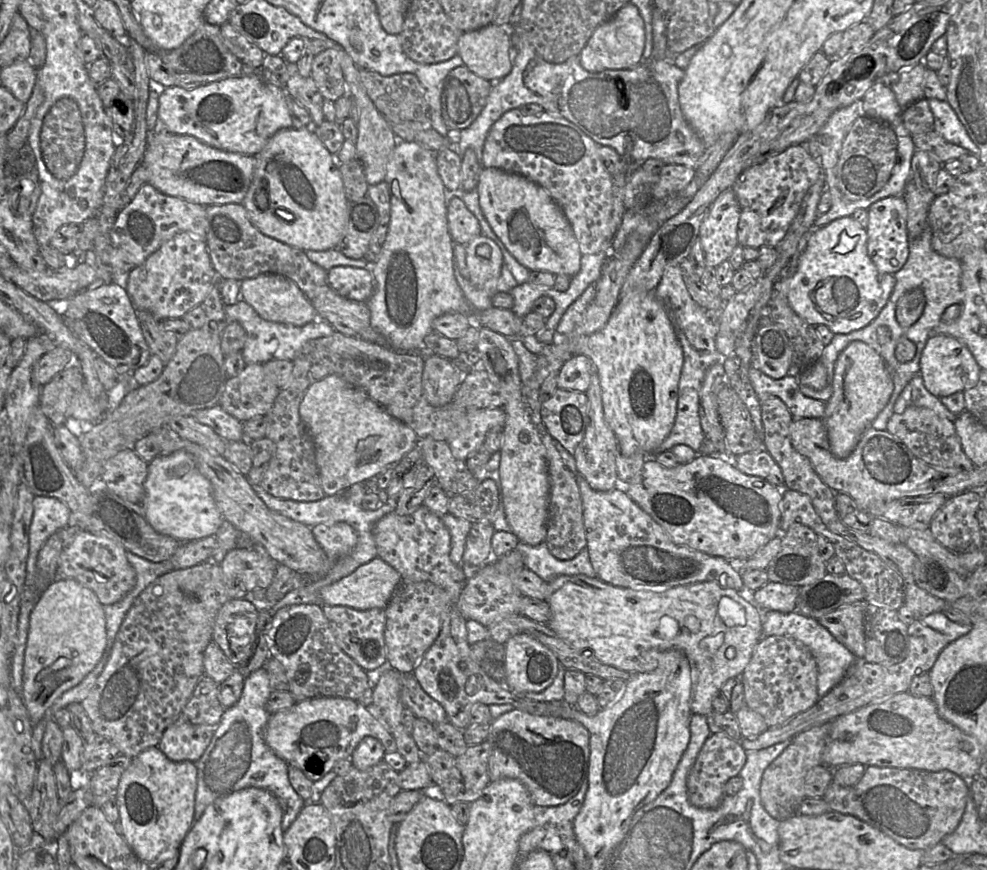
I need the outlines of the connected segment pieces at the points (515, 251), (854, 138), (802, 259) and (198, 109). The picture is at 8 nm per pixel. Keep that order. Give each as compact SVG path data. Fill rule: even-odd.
M483 167L477 185L480 208L510 254L530 271L546 271L570 278L581 268L582 253L561 207L539 184L516 173Z
M860 116L846 135L838 163L838 188L847 201L868 199L880 191L889 180L897 160L897 137L892 126L880 119Z
M852 217L838 218L828 225L817 228L816 230L810 232L807 245L798 258L796 271L791 277L789 277L787 292L787 300L790 307L805 322L812 326L823 324L827 326L828 329L834 334L848 334L854 330L859 330L871 323L887 304L889 297L895 287L896 280L894 275L880 272L873 264L867 252L867 239L868 236L866 229L857 223Z
M258 73L227 78L187 90L172 86L161 88L158 118L170 133L189 135L214 148L257 155L279 130L292 128L286 102L287 93L265 81Z

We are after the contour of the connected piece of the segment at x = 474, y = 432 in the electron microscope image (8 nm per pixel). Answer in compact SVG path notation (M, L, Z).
M486 408L477 411L468 411L460 421L460 430L448 444L454 458L465 461L480 445L484 444L487 432L494 427L505 424L503 408Z

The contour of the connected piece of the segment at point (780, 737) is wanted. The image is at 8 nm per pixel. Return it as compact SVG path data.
M921 618L908 625L909 652L904 660L896 664L869 663L857 661L847 676L808 710L797 714L779 726L769 727L752 739L742 738L740 744L747 751L767 748L776 743L792 739L800 732L820 726L844 714L853 712L871 703L882 701L892 695L907 692L912 679L919 674L930 672L941 651L950 643L948 637L926 626Z

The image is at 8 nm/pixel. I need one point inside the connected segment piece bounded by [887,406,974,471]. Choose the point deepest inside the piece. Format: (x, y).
(932, 438)

